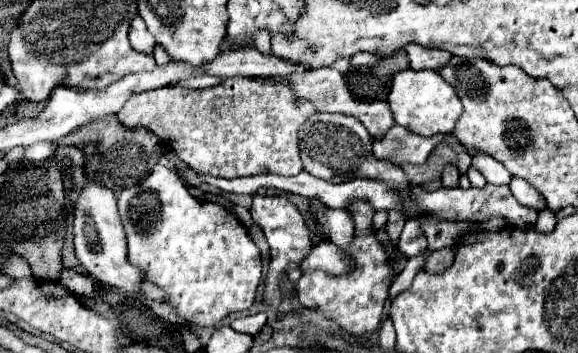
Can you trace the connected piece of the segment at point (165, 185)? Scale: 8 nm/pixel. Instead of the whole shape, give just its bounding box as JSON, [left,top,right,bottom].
[118,164,262,328]

